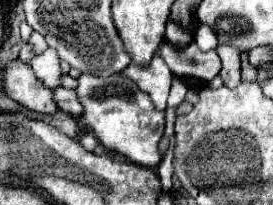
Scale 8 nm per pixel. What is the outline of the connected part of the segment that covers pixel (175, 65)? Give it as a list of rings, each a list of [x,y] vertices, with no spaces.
[[[164,42],[158,48],[158,54],[164,58],[172,74],[180,78],[198,78],[198,80],[212,80],[220,72],[220,58],[216,50],[202,52],[196,42],[188,44],[186,48],[178,50],[172,44]]]

